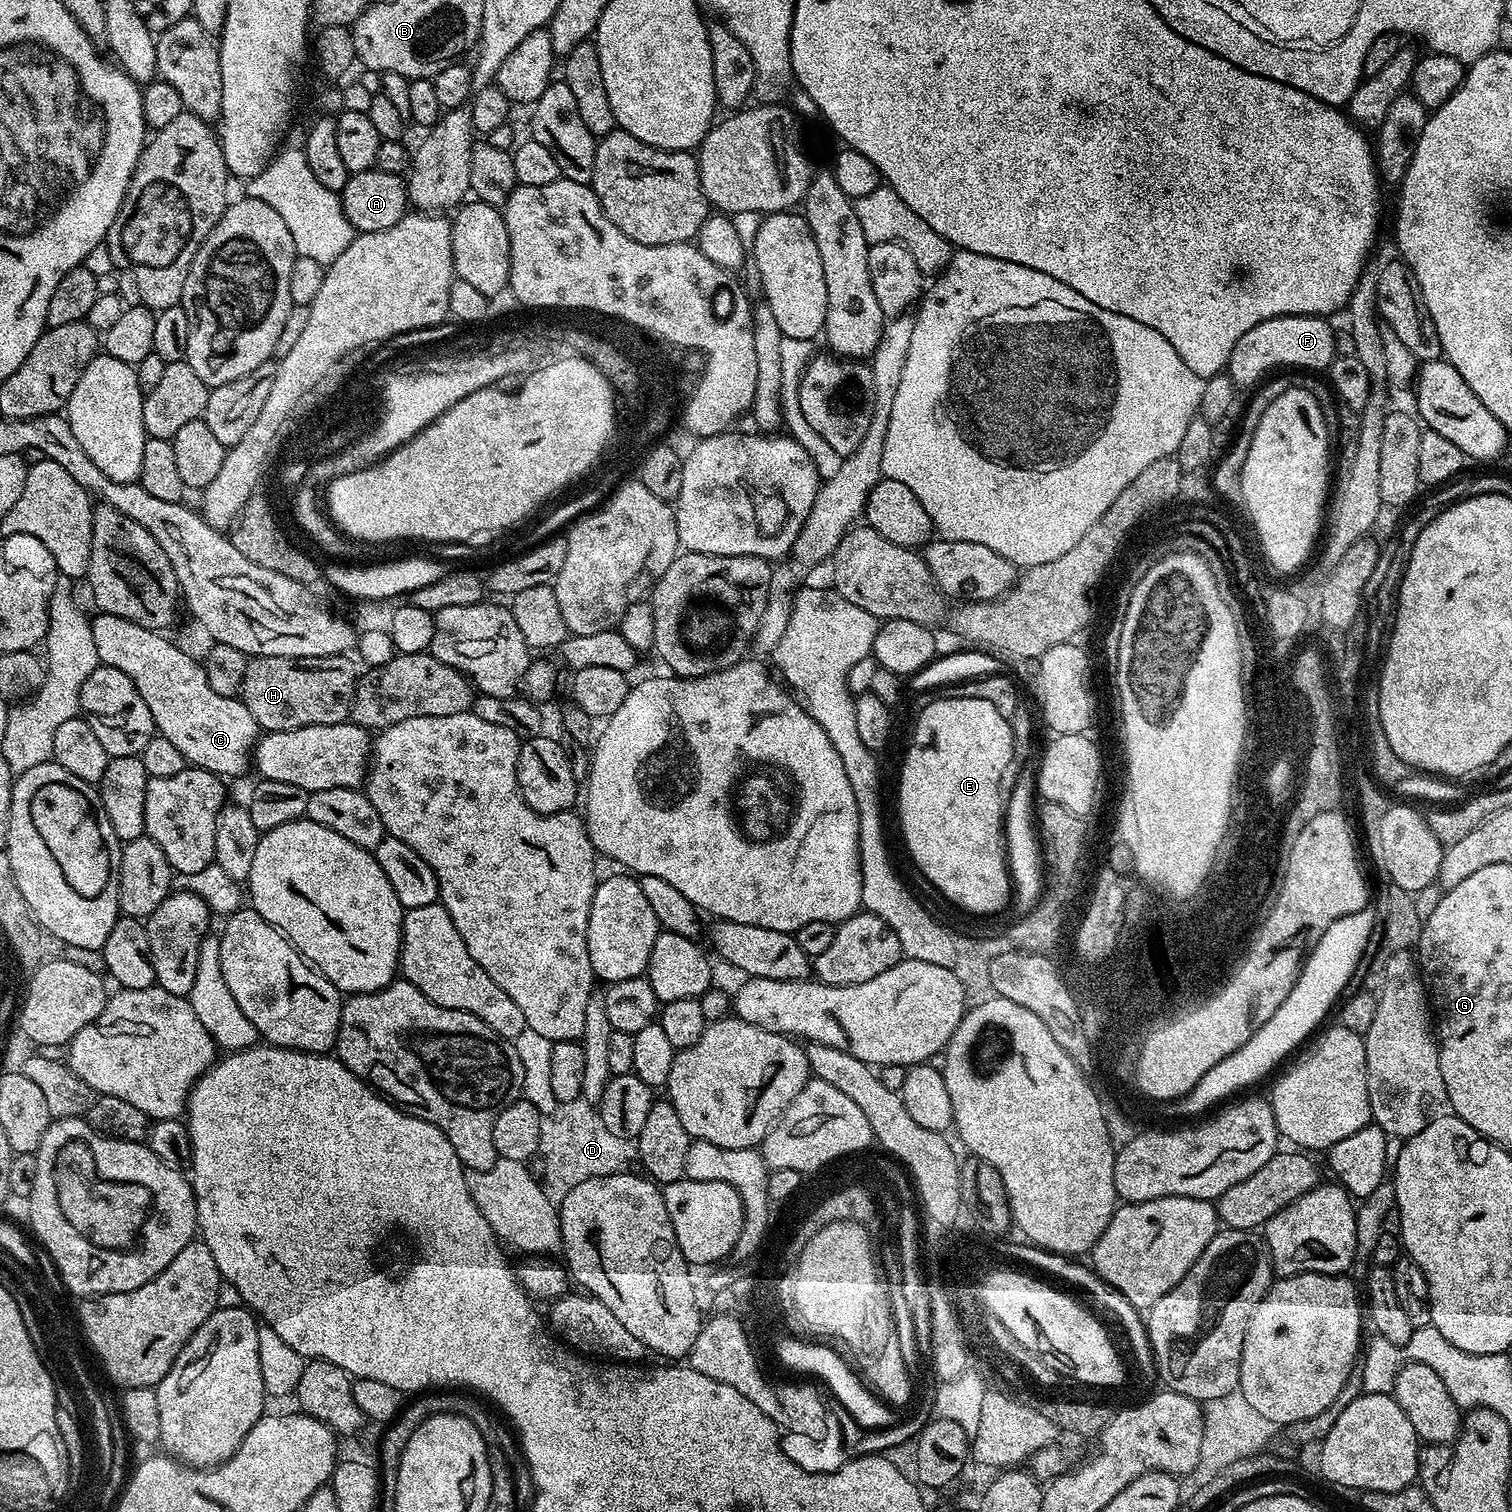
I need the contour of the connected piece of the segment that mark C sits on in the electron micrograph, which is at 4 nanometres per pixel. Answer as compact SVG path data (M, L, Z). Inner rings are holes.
M100 612L91 617L94 646L98 650L98 658L105 668L122 670L130 682L142 694L142 702L150 706L152 720L156 724L159 735L164 736L177 750L182 750L185 761L191 767L204 768L207 772L221 778L240 776L250 768L250 757L253 755L258 729L256 719L250 714L243 699L235 696L223 696L210 690L210 682L206 682L206 670L199 659L187 656L176 644L167 640L155 628L138 626L138 622L130 622L126 618L118 618L109 612Z

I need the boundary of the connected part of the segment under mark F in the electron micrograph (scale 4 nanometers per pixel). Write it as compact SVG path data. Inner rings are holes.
M1279 316L1258 322L1254 330L1246 330L1234 346L1228 359L1226 373L1237 389L1252 390L1265 379L1267 372L1276 367L1296 370L1327 369L1336 359L1336 336L1329 321L1323 316ZM1264 376L1264 377L1263 377Z

